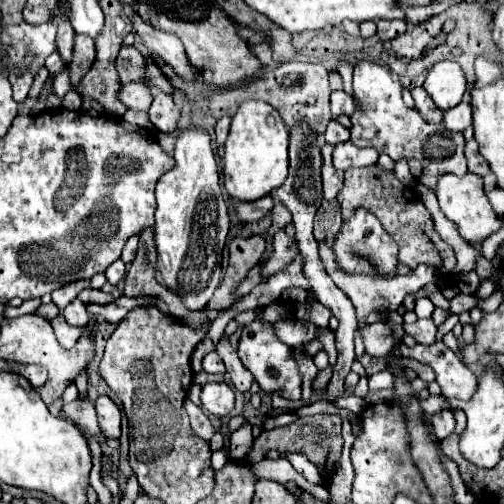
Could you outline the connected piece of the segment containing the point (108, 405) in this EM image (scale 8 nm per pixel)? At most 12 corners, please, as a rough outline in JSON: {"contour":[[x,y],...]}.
{"contour":[[107,395],[95,403],[101,433],[119,439],[121,411]]}

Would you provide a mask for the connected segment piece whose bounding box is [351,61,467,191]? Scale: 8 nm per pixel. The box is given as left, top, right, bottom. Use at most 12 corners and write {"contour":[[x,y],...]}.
{"contour":[[353,73],[351,141],[435,191],[467,173],[463,133],[423,121],[395,73]]}

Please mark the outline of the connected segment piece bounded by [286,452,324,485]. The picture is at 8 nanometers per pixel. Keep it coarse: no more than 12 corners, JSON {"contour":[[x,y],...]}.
{"contour":[[286,452],[294,469],[315,485],[324,483],[318,468],[301,453]]}

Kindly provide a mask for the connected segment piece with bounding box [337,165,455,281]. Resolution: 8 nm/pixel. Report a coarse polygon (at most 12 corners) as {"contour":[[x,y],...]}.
{"contour":[[379,165],[347,169],[343,219],[373,211],[399,263],[453,281],[453,249],[427,207]]}

